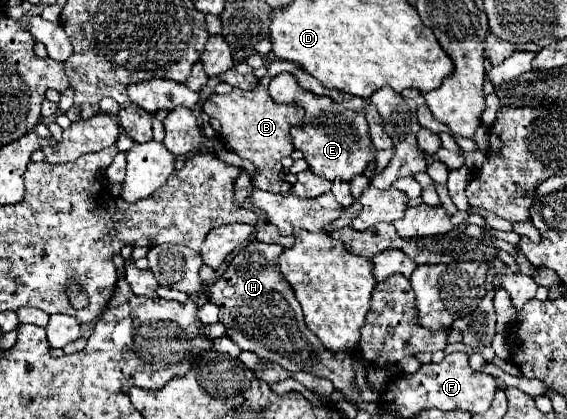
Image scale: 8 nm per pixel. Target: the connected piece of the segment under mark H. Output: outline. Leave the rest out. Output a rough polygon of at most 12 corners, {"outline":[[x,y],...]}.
{"outline":[[255,239],[207,291],[243,351],[325,377],[361,401],[351,355],[307,329]]}

